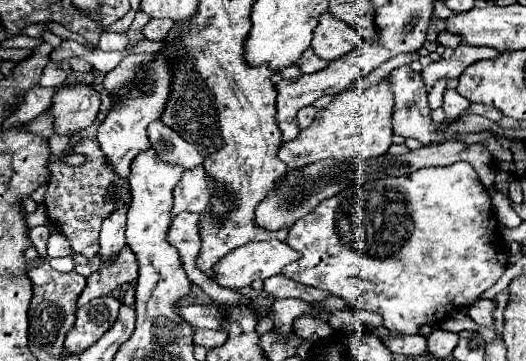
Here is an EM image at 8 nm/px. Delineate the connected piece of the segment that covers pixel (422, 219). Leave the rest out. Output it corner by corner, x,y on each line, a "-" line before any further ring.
466,161
448,167
426,167
406,177
386,177
362,183
354,189
322,201
314,213
296,221
286,243
302,257
282,271
286,277
324,289
346,299
354,309
366,309
384,317
390,331
414,335
422,325
440,325
450,313
466,307
490,289
506,269
508,251
498,247
498,221
484,185

